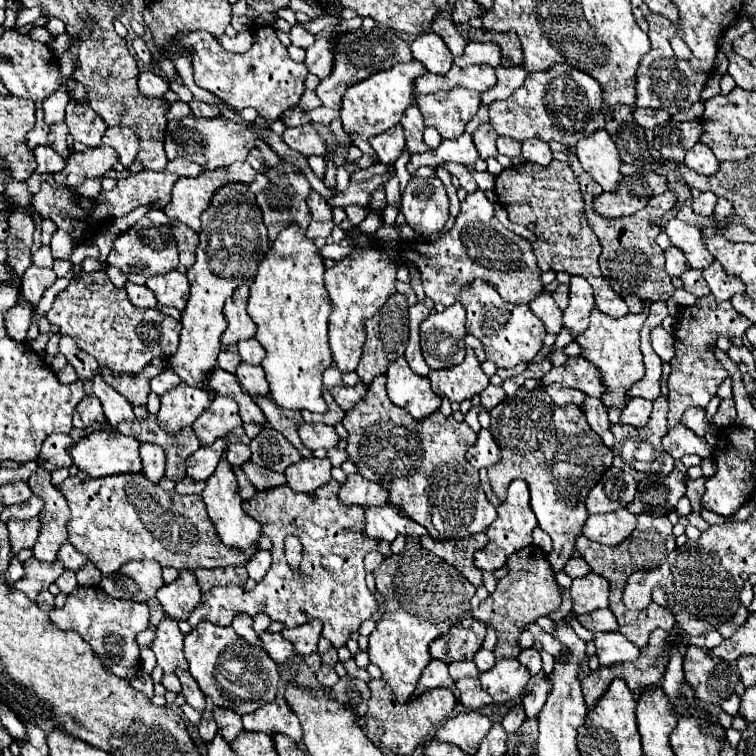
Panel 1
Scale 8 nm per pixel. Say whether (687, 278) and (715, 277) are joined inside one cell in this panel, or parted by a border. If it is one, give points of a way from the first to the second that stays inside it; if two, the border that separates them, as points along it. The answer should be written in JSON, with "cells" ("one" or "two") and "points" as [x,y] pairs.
{"cells":"two","points":[[703,270],[703,276],[706,280],[707,288],[710,288],[711,296]]}

